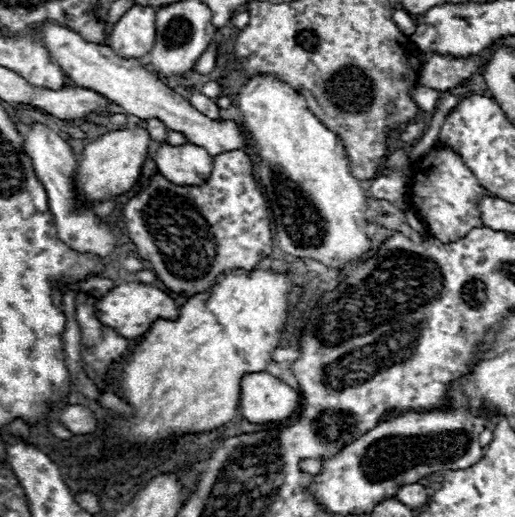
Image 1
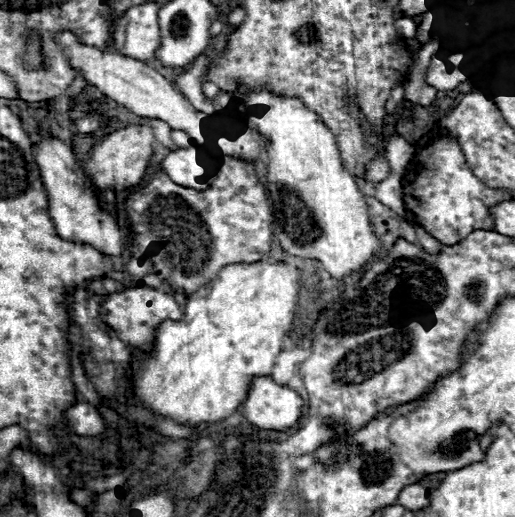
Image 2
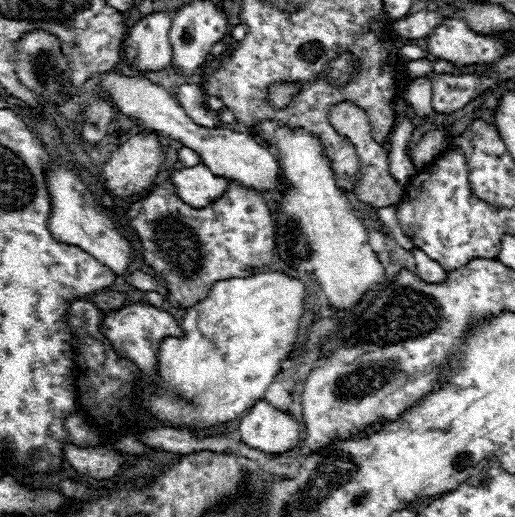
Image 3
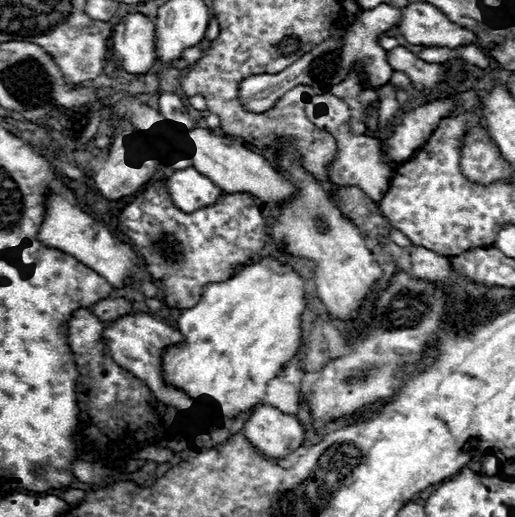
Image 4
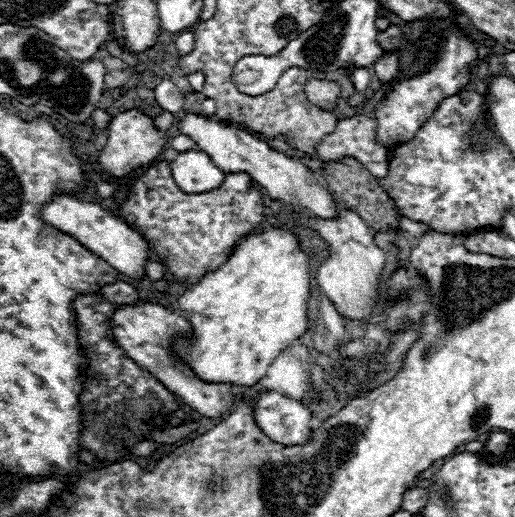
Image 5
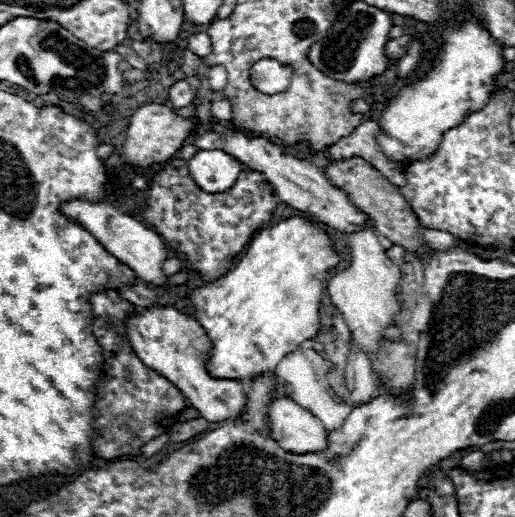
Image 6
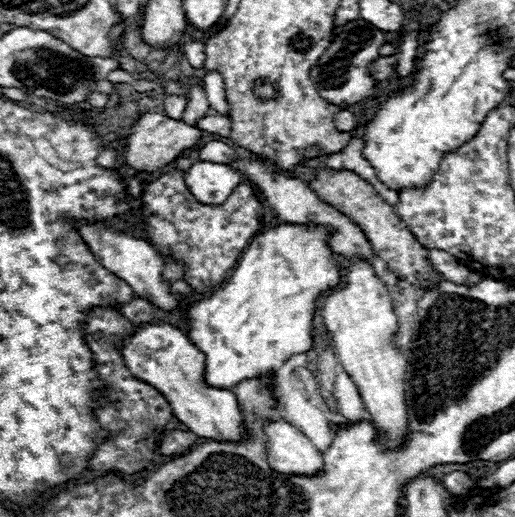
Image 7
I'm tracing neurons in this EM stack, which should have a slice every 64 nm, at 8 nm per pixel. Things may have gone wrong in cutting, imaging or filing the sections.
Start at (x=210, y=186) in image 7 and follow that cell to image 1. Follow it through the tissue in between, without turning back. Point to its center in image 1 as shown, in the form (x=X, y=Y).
(x=186, y=165)

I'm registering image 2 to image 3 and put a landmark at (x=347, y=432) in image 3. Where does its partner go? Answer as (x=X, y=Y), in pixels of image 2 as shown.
(x=355, y=411)

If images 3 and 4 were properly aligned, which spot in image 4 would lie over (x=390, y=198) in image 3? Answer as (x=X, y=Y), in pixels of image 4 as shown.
(x=377, y=189)

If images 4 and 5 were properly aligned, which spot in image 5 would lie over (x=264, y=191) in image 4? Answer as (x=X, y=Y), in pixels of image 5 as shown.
(x=263, y=172)

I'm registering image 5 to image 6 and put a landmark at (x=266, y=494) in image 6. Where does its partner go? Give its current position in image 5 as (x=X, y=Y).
(x=265, y=492)

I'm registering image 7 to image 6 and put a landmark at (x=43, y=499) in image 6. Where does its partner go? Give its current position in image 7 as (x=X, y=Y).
(x=27, y=507)

